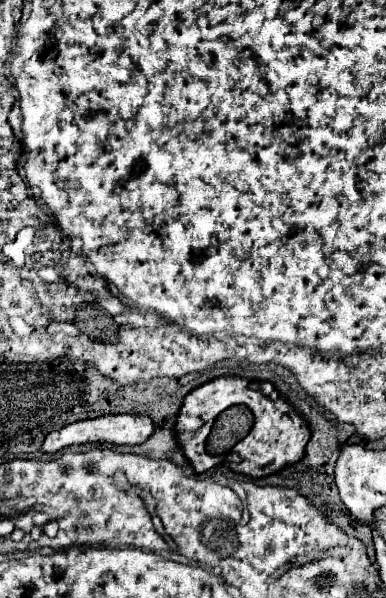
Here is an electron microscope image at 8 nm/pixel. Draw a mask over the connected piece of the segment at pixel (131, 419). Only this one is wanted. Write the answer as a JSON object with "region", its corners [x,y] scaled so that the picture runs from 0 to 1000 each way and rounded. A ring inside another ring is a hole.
{"region":[[[290,692],[290,696],[259,696],[249,702],[207,702],[197,709],[176,709],[145,722],[130,722],[109,742],[114,756],[150,756],[171,746],[187,742],[223,742],[223,739],[280,739],[295,746],[321,746],[321,742],[368,742],[378,739],[399,722],[399,709],[389,696],[378,692]]]}

